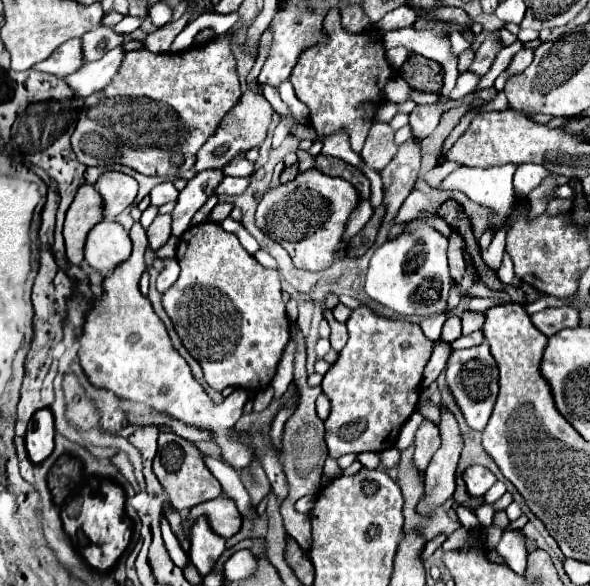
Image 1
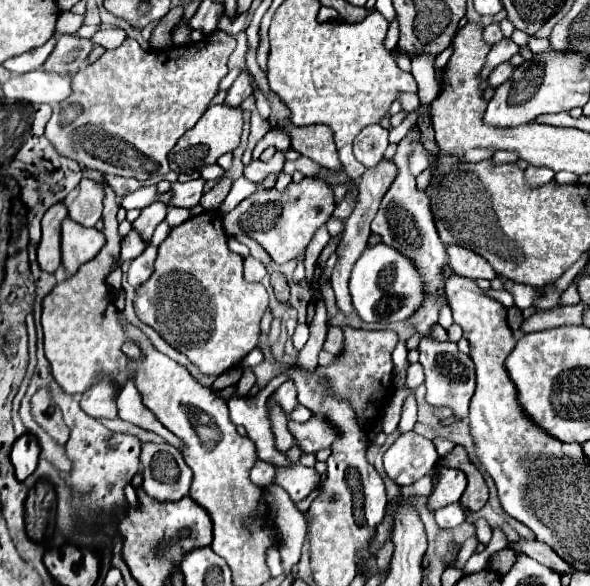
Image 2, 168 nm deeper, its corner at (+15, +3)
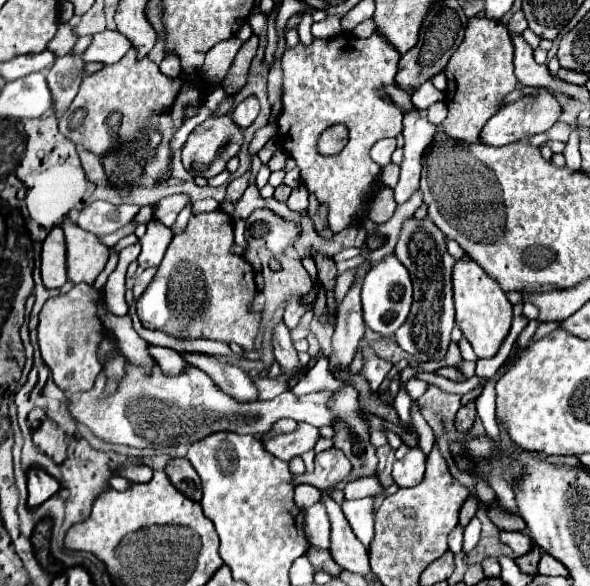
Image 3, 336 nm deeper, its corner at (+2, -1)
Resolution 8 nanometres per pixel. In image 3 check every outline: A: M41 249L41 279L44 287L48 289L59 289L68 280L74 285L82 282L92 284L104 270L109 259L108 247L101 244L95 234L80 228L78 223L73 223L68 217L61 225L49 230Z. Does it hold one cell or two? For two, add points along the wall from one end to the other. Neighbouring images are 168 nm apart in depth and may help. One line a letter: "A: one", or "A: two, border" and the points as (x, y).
A: two, border (61, 225), (62, 240), (65, 247), (65, 274), (68, 279)

